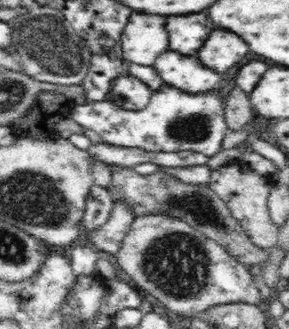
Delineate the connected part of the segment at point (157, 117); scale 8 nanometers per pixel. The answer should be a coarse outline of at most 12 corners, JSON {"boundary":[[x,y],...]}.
{"boundary":[[164,86],[143,108],[70,104],[108,144],[214,156],[229,129],[216,93]]}

